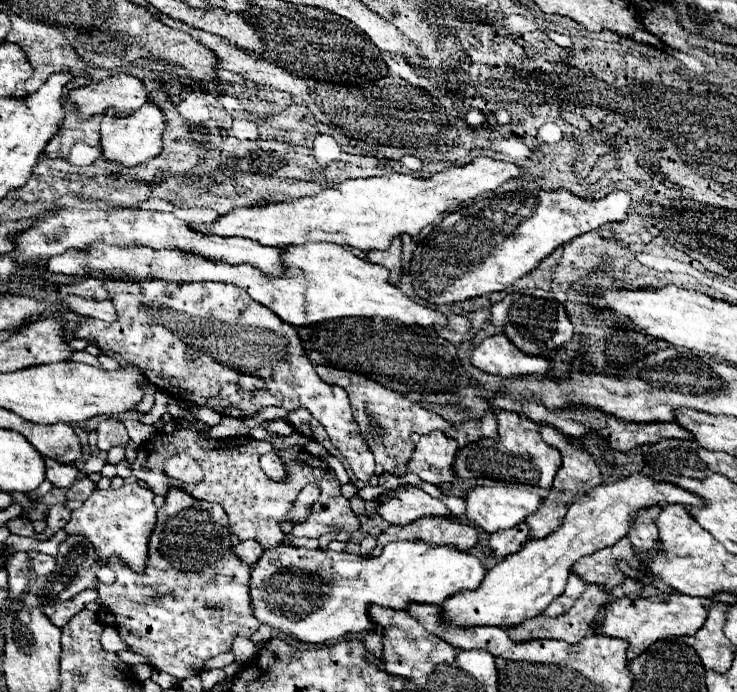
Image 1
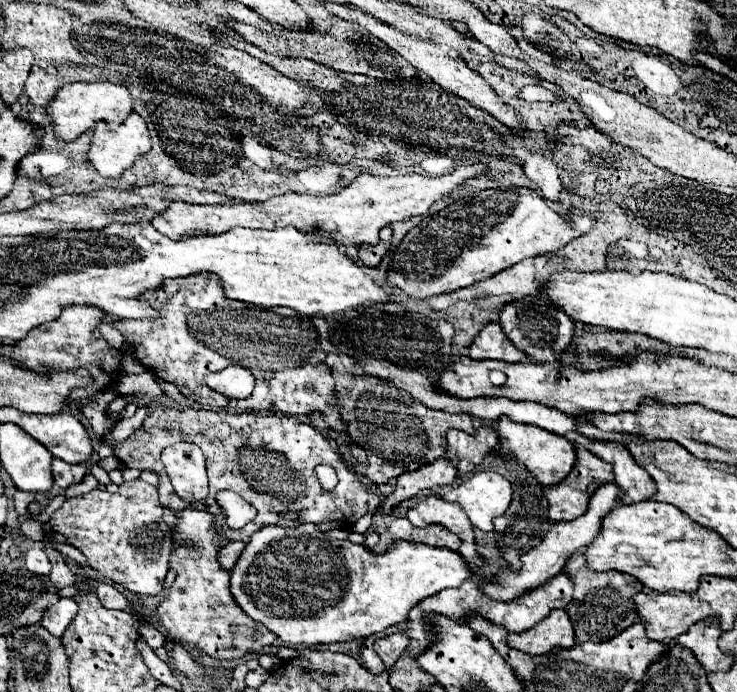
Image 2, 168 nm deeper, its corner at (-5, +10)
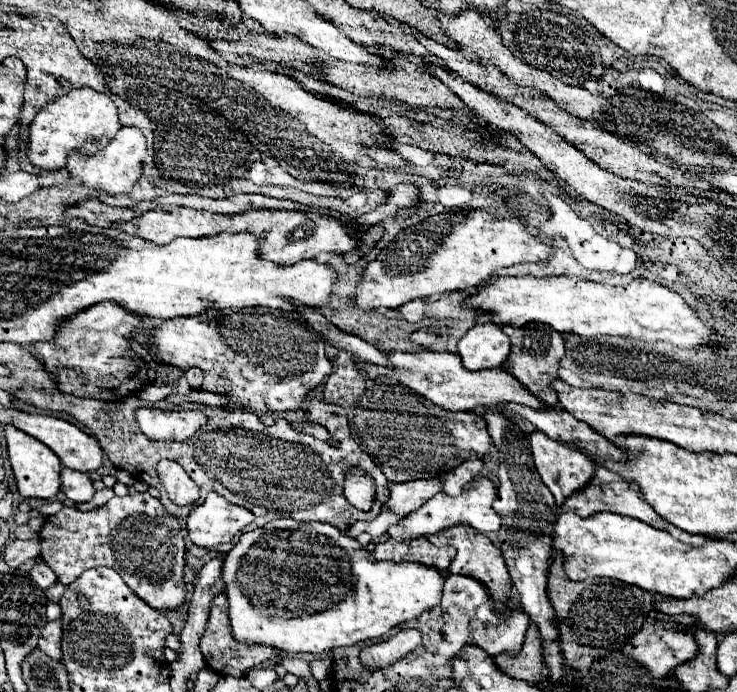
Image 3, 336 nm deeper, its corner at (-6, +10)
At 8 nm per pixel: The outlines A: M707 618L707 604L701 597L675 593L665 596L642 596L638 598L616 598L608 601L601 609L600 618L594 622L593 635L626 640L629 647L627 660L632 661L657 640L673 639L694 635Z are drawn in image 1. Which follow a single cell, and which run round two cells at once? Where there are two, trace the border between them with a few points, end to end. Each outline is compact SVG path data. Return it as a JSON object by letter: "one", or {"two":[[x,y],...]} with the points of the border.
{"A":"one"}

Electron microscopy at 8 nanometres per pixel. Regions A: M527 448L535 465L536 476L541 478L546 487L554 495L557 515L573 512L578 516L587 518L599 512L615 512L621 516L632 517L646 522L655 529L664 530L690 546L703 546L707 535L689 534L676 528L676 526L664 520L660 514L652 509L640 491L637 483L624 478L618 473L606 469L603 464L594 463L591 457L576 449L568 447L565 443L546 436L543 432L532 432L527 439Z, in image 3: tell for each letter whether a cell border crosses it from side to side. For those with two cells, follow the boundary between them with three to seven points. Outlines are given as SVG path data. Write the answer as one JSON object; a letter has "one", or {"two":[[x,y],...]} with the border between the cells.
{"A":{"two":[[597,464],[591,478],[557,506]]}}

